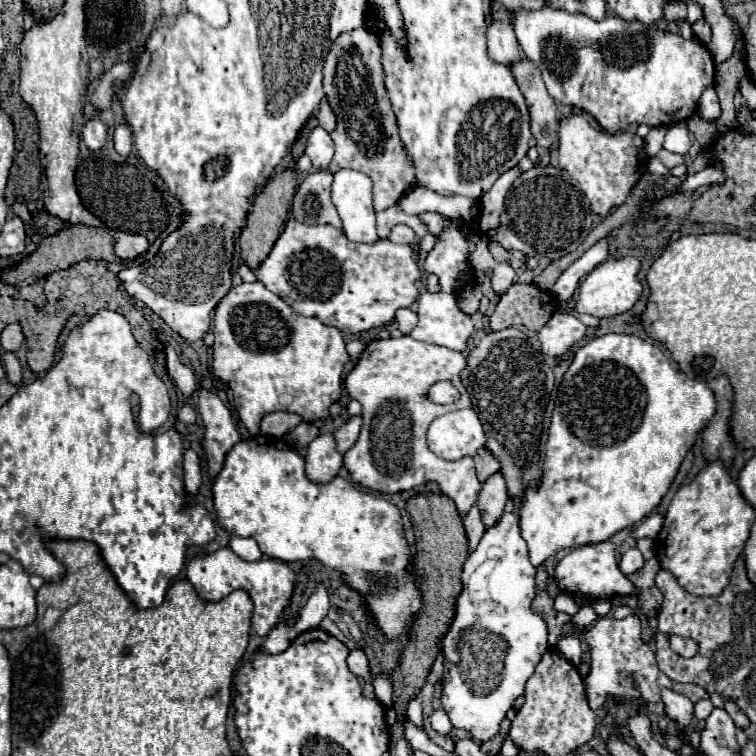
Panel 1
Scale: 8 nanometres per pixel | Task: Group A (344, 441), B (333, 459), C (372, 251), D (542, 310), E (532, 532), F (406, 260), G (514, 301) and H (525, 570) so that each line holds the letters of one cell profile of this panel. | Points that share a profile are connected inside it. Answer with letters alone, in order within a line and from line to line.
A
B
C F
D G
E
H

